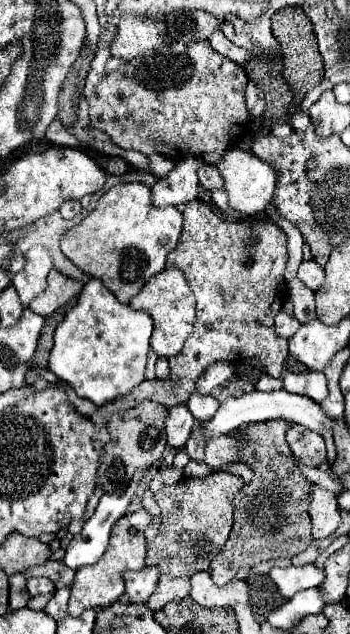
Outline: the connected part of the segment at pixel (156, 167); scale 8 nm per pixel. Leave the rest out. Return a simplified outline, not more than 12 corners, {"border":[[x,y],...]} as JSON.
{"border":[[159,154],[149,156],[151,172],[163,178],[173,162]]}

